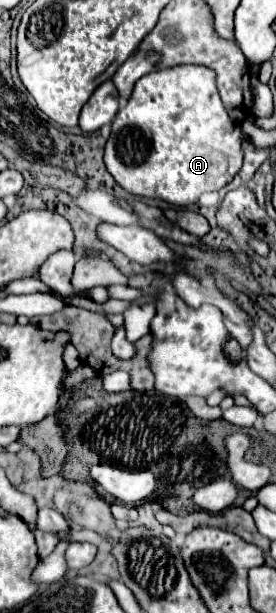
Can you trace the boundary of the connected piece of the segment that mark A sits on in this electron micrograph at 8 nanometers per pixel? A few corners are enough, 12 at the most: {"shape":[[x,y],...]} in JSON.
{"shape":[[216,73],[144,75],[104,163],[188,207],[242,167]]}

